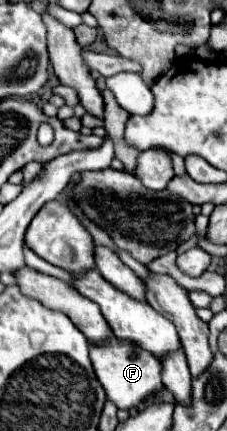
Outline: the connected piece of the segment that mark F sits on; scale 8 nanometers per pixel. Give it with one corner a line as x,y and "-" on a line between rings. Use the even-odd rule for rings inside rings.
111,337
107,345
103,347
91,347
91,361
95,367
95,373
107,393
107,399
111,399
117,409
131,411
139,407
149,395
163,389
163,367
161,361
157,361
151,353
145,353
145,349

